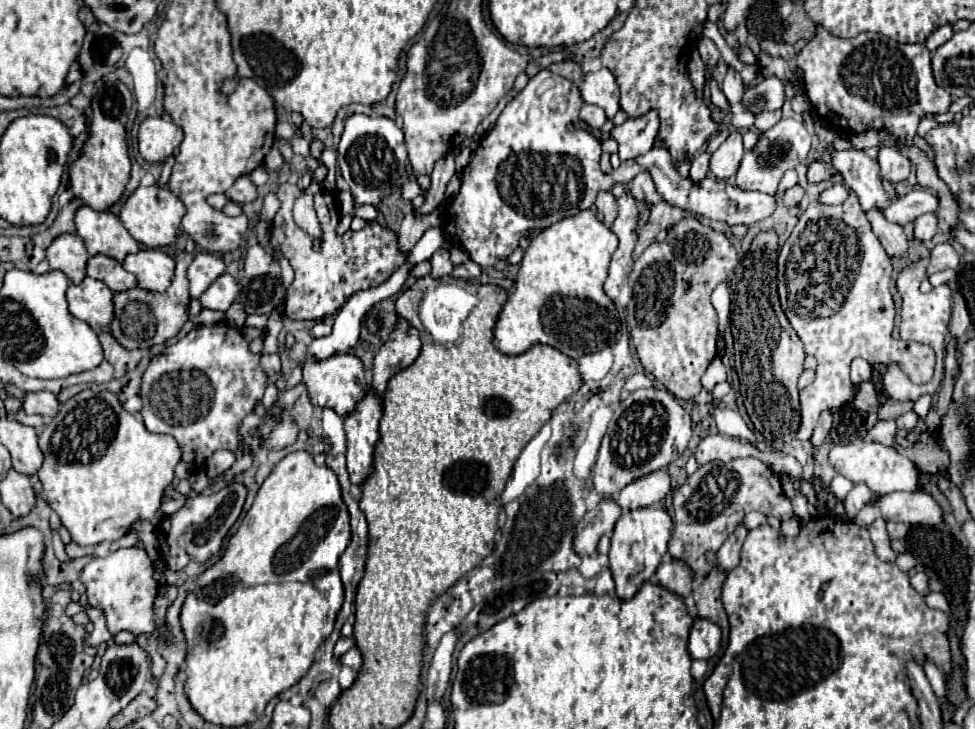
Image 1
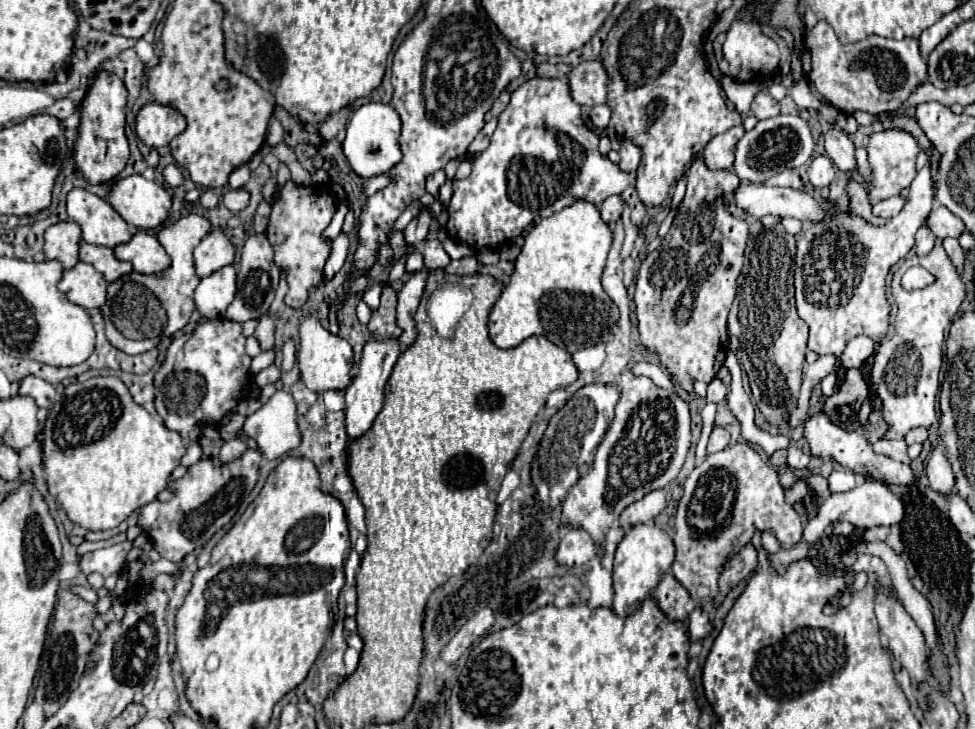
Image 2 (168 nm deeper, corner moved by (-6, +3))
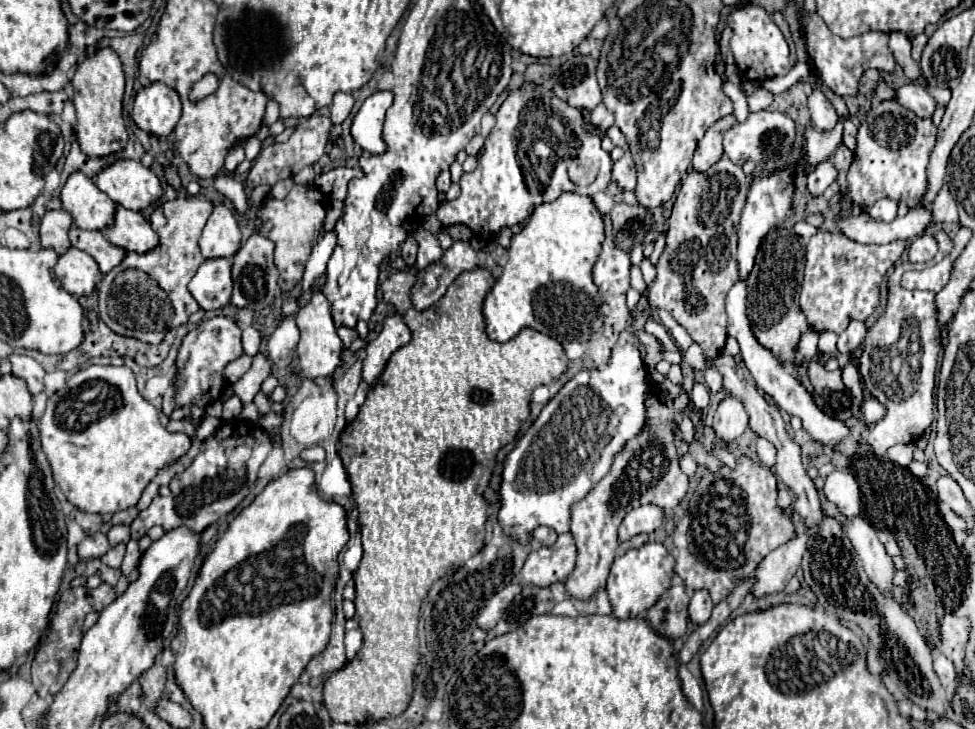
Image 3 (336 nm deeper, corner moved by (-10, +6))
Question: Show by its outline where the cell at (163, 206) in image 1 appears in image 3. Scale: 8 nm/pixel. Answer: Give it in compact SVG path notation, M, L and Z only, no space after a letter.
M116 160L96 174L96 186L116 204L136 212L162 198L160 180L138 160Z

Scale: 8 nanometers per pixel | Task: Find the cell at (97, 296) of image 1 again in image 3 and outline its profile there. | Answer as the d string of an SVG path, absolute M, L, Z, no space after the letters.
M70 246L54 266L54 274L60 280L62 288L68 290L72 296L90 296L98 284L98 264L88 254L74 246Z

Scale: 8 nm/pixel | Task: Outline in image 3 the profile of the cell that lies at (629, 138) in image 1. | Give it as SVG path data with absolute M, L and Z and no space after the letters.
M626 150L624 158L620 158L618 162L614 162L612 166L612 182L616 182L622 190L634 190L636 186L636 170L634 170L634 162L630 152Z

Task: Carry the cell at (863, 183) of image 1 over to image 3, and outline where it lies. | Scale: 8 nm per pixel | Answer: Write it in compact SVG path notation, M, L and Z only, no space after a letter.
M812 90L808 96L808 112L812 116L812 122L820 128L820 130L832 130L838 114L834 110L834 106L830 104L830 100L820 92L820 90Z

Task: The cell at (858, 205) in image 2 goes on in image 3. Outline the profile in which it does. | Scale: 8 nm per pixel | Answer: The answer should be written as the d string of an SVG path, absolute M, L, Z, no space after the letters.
M840 144L840 146L836 148L834 156L832 156L832 164L834 164L836 170L838 170L836 182L840 184L840 192L846 192L846 174L848 174L848 168L850 168L850 164L852 164L852 158L854 158L852 150L850 150L848 146L844 146L844 144Z

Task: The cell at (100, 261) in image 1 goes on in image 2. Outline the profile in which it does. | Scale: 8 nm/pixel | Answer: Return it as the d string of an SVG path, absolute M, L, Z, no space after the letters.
M82 241L82 247L80 247L80 261L94 265L106 277L108 283L114 283L114 279L120 279L122 275L128 275L132 271L130 263L118 261L110 247L88 245L84 241Z

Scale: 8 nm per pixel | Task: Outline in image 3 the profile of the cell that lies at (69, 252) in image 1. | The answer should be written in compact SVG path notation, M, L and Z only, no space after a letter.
M48 210L40 222L42 248L52 248L58 254L64 254L70 248L68 230L72 224L74 220L66 210Z

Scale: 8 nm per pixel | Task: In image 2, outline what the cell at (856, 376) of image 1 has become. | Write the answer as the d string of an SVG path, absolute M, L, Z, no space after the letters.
M854 337L842 353L842 367L860 369L872 353L874 353L874 343L868 337Z

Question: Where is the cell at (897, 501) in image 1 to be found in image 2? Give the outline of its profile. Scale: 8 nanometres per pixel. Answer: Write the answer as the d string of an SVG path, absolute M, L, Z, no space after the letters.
M862 481L852 491L840 493L840 495L832 495L830 499L826 499L820 505L820 509L818 509L818 515L806 523L802 539L808 541L810 545L818 543L820 539L824 539L824 537L830 535L832 523L838 521L838 519L844 519L844 521L850 521L856 527L868 529L868 527L876 527L876 525L894 525L894 523L900 523L904 519L904 513L906 513L904 501L898 495L894 495L886 485L882 485L878 481Z

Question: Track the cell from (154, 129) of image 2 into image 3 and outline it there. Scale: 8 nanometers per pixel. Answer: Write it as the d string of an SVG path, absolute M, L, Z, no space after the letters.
M152 82L150 86L136 92L132 118L138 128L166 138L182 116L182 102L178 94L162 82Z

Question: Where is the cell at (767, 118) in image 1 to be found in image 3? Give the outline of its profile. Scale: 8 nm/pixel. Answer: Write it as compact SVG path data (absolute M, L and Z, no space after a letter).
M756 88L752 94L748 94L748 108L750 112L758 112L764 110L772 104L772 94L764 88Z

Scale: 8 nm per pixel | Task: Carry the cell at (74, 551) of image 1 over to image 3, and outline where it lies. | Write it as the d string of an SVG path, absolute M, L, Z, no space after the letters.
M128 508L126 512L116 512L112 516L112 524L126 524L128 526L136 514L138 514L138 508Z

